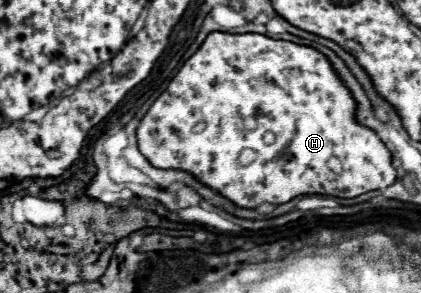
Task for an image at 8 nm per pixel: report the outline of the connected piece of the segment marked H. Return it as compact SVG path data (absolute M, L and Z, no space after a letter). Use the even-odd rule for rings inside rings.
M210 32L206 36L206 40L202 42L202 46L184 62L180 72L170 80L168 88L156 98L156 102L150 106L146 116L140 120L140 126L136 130L136 138L138 138L138 150L142 152L142 156L154 168L186 170L198 182L202 182L204 186L210 186L214 192L226 196L230 202L234 202L240 208L258 208L262 202L270 202L270 204L278 206L278 204L290 202L294 196L304 196L304 194L336 196L336 198L356 198L356 196L366 194L366 192L384 190L384 188L392 186L400 178L396 168L392 166L392 152L384 146L384 142L378 138L378 134L374 130L358 124L356 108L358 106L356 106L356 100L352 98L352 92L348 90L344 80L338 76L338 72L334 70L332 62L322 52L314 50L312 46L294 44L294 42L288 42L288 40L276 40L276 38L270 38L270 36L264 36L264 34L252 34L252 32L248 32L248 34ZM248 118L254 118L254 122L256 122L256 126L252 130L248 130L244 126L244 122ZM330 158L338 158L338 162L342 164L342 170L338 174L334 170L330 170L330 166L328 166Z

